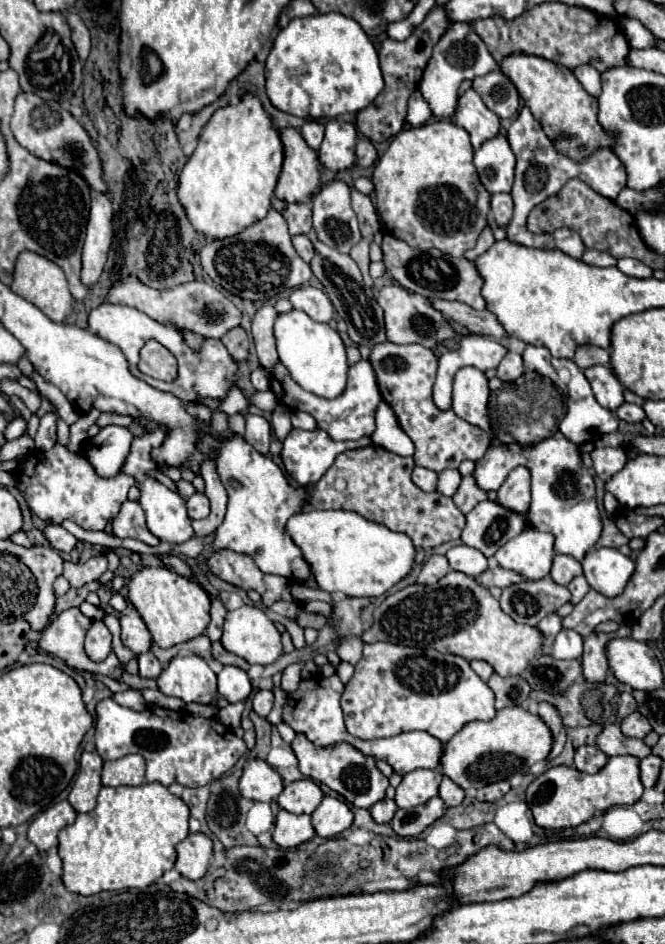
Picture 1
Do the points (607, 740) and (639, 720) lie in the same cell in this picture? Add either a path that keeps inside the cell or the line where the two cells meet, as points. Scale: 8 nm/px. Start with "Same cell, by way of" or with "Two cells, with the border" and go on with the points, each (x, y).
Two cells, with the border (620, 724), (622, 733), (626, 735), (626, 737), (633, 737), (636, 739), (644, 740)

